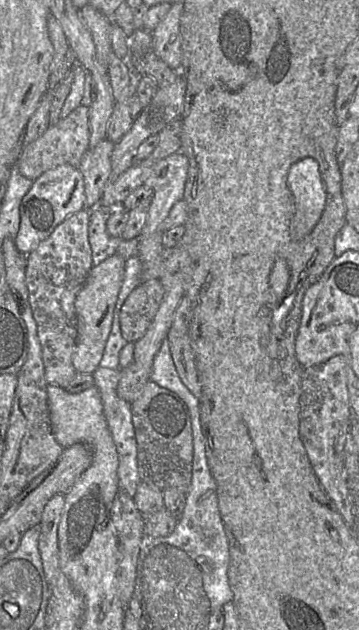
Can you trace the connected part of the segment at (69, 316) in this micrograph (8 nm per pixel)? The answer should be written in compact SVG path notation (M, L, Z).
M82 209L61 222L48 238L27 255L26 285L37 323L48 384L66 388L76 375L72 355L77 342L75 299L93 267L88 237L90 211Z

